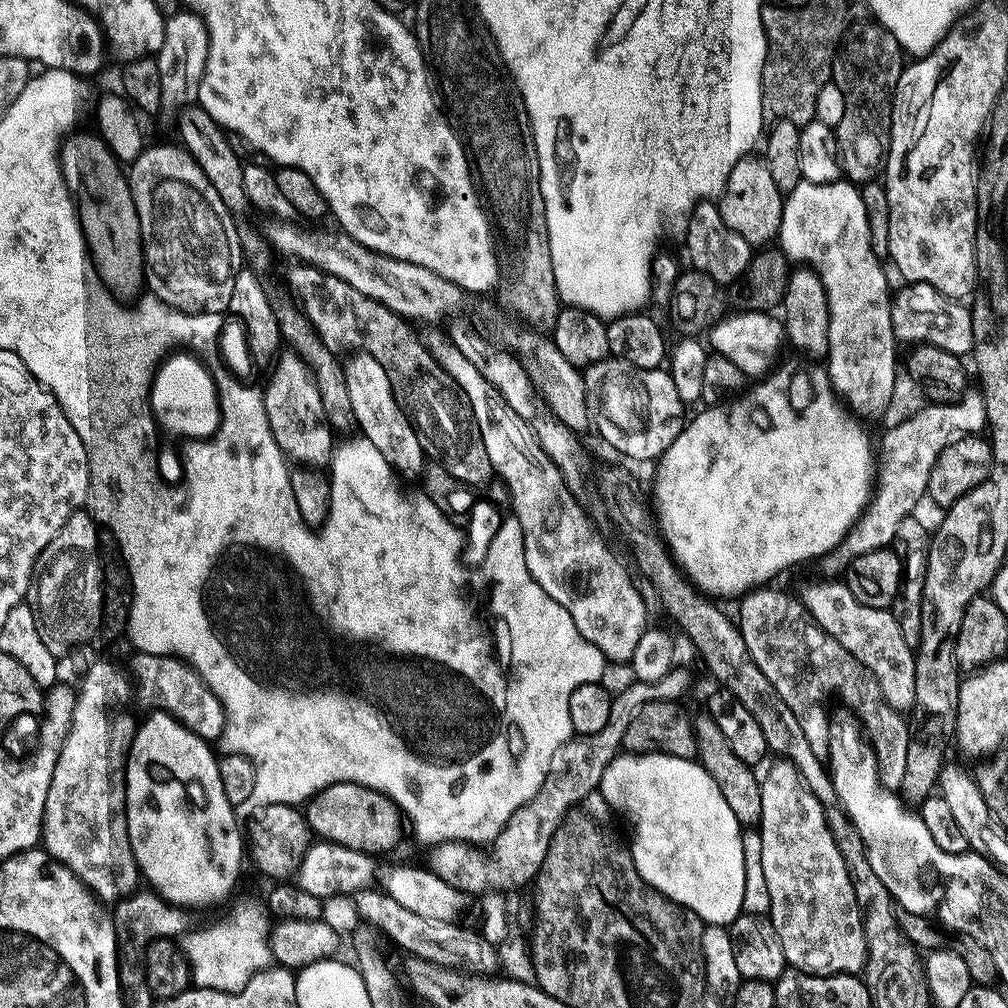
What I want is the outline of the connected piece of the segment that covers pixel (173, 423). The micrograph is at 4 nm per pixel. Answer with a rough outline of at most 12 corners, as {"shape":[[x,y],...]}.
{"shape":[[190,352],[155,374],[151,408],[176,436],[220,427],[212,375]]}

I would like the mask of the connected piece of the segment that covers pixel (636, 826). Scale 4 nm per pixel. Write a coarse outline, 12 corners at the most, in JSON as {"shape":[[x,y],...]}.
{"shape":[[615,756],[638,874],[705,925],[744,912],[742,825],[695,759]]}

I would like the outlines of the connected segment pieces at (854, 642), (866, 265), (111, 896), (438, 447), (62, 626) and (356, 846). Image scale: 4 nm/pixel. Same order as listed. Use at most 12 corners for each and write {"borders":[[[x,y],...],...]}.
{"borders":[[[836,578],[798,591],[818,627],[911,709],[916,653],[895,611],[866,606]],[[801,179],[778,247],[822,278],[826,367],[861,417],[896,392],[892,296],[860,188]],[[85,670],[44,851],[104,902],[138,888],[124,777],[133,681]],[[317,268],[288,288],[329,350],[378,360],[429,461],[493,479],[466,394],[409,321]],[[77,510],[32,571],[46,650],[64,658],[104,619],[100,532]],[[331,784],[306,804],[313,837],[369,854],[400,840],[391,800]]]}

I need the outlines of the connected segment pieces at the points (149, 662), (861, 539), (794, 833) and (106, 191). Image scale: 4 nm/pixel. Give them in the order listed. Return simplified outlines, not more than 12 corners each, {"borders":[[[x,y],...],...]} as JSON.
{"borders":[[[136,652],[134,684],[209,742],[224,735],[222,702],[187,660]],[[984,394],[925,403],[884,436],[875,494],[823,557],[840,574],[887,548],[942,450],[986,428]],[[777,761],[762,870],[782,954],[863,973],[862,906],[824,807]],[[99,135],[59,145],[64,185],[98,278],[146,284],[125,169]]]}

